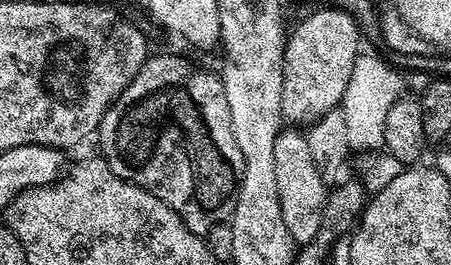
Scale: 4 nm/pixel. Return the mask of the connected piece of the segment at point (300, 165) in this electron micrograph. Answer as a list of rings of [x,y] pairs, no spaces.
[[[281,130],[275,141],[275,182],[279,185],[279,206],[283,210],[283,223],[287,225],[287,234],[291,234],[294,245],[304,246],[311,243],[319,234],[321,225],[325,222],[325,201],[327,199],[326,177],[317,167],[315,158],[311,156],[306,140],[306,133],[301,130],[286,132]]]

